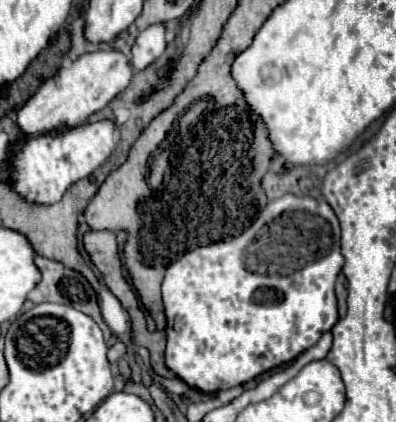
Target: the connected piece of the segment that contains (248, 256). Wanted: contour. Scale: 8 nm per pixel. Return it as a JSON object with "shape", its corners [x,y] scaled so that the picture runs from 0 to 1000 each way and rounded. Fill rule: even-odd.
{"shape":[[[727,460],[677,479],[652,521],[616,555],[480,592],[419,640],[409,668],[409,711],[419,730],[419,867],[480,919],[556,929],[737,858],[854,763],[843,668],[864,630],[859,531],[823,474]],[[753,517],[758,526],[773,521],[773,531],[747,536],[742,526]]]}

